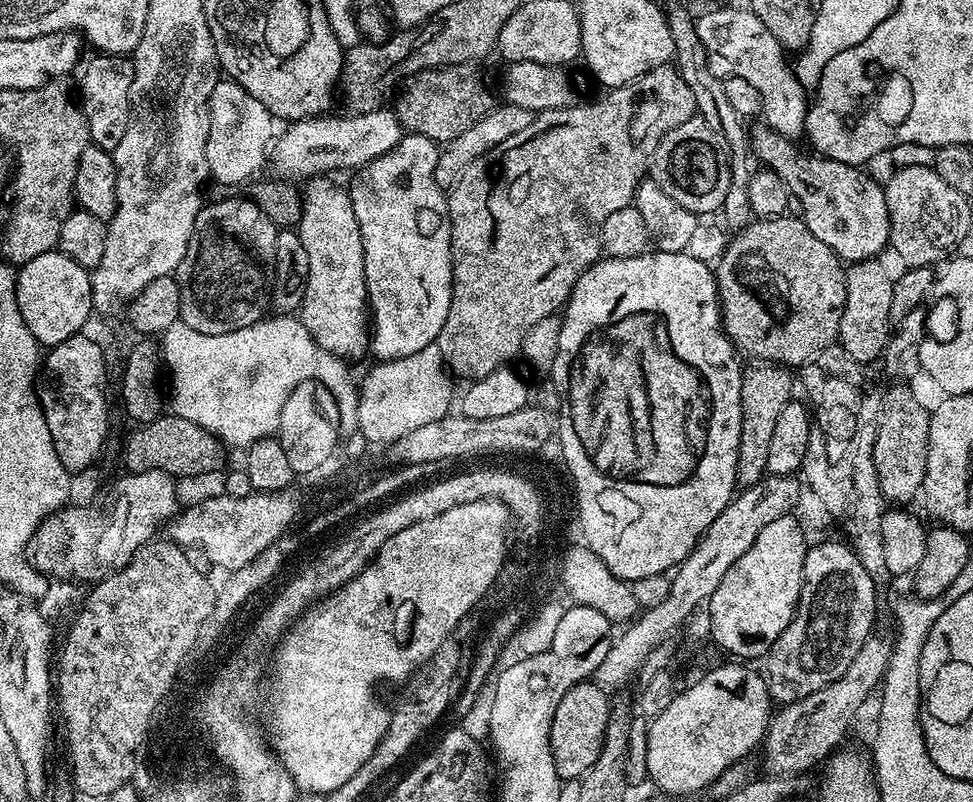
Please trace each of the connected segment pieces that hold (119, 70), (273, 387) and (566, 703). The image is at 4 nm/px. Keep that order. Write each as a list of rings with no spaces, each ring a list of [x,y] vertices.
[[[96,54],[84,72],[80,96],[84,117],[88,123],[88,139],[93,145],[112,152],[126,135],[132,114],[132,83],[134,66],[127,55]]]
[[[272,314],[265,319],[259,320],[257,324],[251,324],[242,330],[234,330],[230,334],[198,334],[198,330],[190,330],[190,326],[178,322],[174,326],[170,326],[170,330],[166,330],[162,333],[162,360],[166,365],[167,375],[168,372],[172,375],[172,392],[170,388],[171,415],[181,416],[182,418],[186,418],[186,422],[194,422],[198,426],[210,430],[219,438],[221,444],[227,446],[229,449],[240,448],[239,450],[244,450],[247,449],[249,444],[253,444],[255,440],[263,440],[271,437],[280,427],[280,415],[282,414],[282,406],[286,402],[286,398],[299,384],[307,380],[322,382],[325,388],[331,390],[332,397],[336,399],[336,404],[340,407],[341,429],[352,430],[356,428],[360,394],[357,381],[355,379],[352,381],[352,376],[348,373],[349,365],[341,360],[339,356],[322,350],[322,346],[318,346],[318,342],[314,342],[310,330],[306,330],[306,326],[300,321],[299,315]]]
[[[595,682],[576,684],[570,690],[566,690],[566,694],[562,694],[562,702],[558,702],[558,710],[554,710],[550,726],[554,770],[560,775],[561,781],[579,781],[584,773],[594,766],[604,745],[610,707],[608,696],[609,693]]]

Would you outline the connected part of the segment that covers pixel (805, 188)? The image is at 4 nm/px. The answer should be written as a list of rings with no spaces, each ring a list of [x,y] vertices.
[[[767,126],[752,128],[750,132],[751,155],[755,159],[757,156],[765,169],[775,171],[790,195],[798,198],[799,215],[814,238],[826,242],[844,262],[879,257],[879,252],[890,244],[890,214],[886,210],[886,194],[881,181],[867,176],[863,167],[819,154],[806,156],[792,144],[795,143],[789,137]]]

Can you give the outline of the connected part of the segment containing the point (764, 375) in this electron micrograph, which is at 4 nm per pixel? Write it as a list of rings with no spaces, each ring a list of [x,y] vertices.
[[[752,360],[745,363],[742,368],[742,434],[740,435],[740,441],[738,442],[738,466],[736,467],[736,483],[741,489],[746,489],[751,484],[757,484],[759,480],[763,480],[768,472],[768,463],[766,457],[770,454],[770,441],[774,434],[774,425],[778,422],[778,418],[782,415],[783,408],[791,402],[794,398],[794,392],[792,392],[792,380],[794,384],[794,376],[791,376],[789,369],[783,364],[769,364],[766,360]]]

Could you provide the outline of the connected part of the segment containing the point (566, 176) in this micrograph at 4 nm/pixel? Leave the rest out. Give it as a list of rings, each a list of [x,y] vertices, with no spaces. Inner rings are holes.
[[[672,64],[658,66],[639,76],[635,84],[623,84],[621,88],[613,88],[603,94],[605,96],[601,100],[592,100],[589,104],[574,102],[569,108],[555,108],[535,113],[526,130],[506,138],[506,142],[494,146],[489,152],[470,162],[470,166],[464,168],[464,173],[447,193],[448,217],[452,223],[452,301],[450,314],[446,314],[446,326],[442,326],[440,337],[435,343],[440,347],[440,355],[443,356],[445,365],[455,375],[457,372],[458,375],[465,376],[465,381],[480,380],[494,370],[511,365],[512,359],[520,356],[522,338],[526,338],[526,334],[530,334],[530,330],[538,326],[542,318],[555,316],[563,309],[578,278],[601,259],[600,235],[606,218],[610,218],[610,214],[617,210],[629,207],[635,201],[636,188],[639,187],[641,180],[649,175],[652,155],[662,142],[663,136],[691,116],[697,115],[694,94],[691,93],[690,86],[686,86],[686,78],[682,78],[679,67]]]

